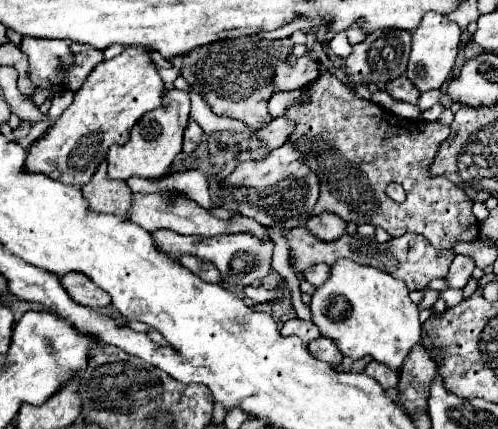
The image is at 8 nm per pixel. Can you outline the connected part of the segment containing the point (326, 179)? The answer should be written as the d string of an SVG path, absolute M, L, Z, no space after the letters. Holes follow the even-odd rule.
M322 74L314 82L306 86L310 94L310 102L296 104L286 110L286 118L296 122L296 130L290 138L290 142L304 154L310 168L320 178L320 198L316 202L316 208L312 214L320 212L334 212L346 222L356 224L374 224L384 228L392 238L404 236L406 232L422 234L434 248L438 250L450 250L458 242L476 242L480 228L478 220L472 214L472 200L464 194L462 188L456 188L448 178L444 176L428 176L428 168L432 166L432 160L436 158L436 152L440 144L448 138L450 128L440 122L410 122L402 120L388 110L380 108L378 104L370 100L358 98L354 92L348 90L346 84L342 84L334 74ZM390 182L400 182L406 190L406 202L398 204L390 200L384 194L384 188Z

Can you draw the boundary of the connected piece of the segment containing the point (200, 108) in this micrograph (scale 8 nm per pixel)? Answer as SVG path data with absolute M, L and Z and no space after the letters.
M190 92L192 98L192 120L194 120L205 133L212 133L222 130L232 130L232 132L246 132L248 128L234 118L224 118L224 116L217 116L214 114L208 104L196 94Z

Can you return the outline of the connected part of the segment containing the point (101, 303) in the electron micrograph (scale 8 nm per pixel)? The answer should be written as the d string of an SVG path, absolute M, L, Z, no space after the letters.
M78 272L66 274L60 280L62 280L62 286L66 288L66 292L70 294L70 298L82 306L104 308L110 304L110 296L104 290L100 290L90 278L86 278Z

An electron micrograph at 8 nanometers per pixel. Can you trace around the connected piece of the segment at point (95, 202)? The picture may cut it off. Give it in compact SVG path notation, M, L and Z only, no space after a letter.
M106 160L100 162L98 170L94 172L92 180L82 186L84 198L90 202L90 208L94 212L104 212L104 214L118 214L126 216L130 208L130 196L132 190L128 188L126 182L122 180L108 180L106 172Z

